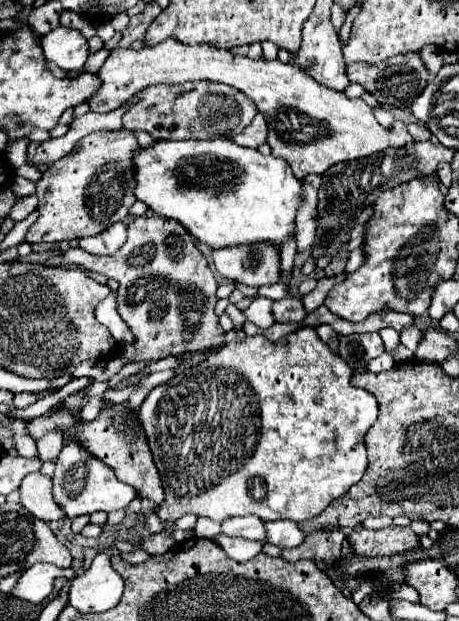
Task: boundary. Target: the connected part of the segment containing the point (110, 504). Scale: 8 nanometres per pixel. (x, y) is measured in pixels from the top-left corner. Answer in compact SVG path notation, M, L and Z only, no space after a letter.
M71 441L65 445L57 457L55 463L55 473L53 473L53 497L57 505L65 509L67 517L77 517L77 515L91 515L93 511L117 511L125 509L135 497L137 491L129 487L127 483L121 483L111 467L105 467L95 455L89 455L81 443Z

